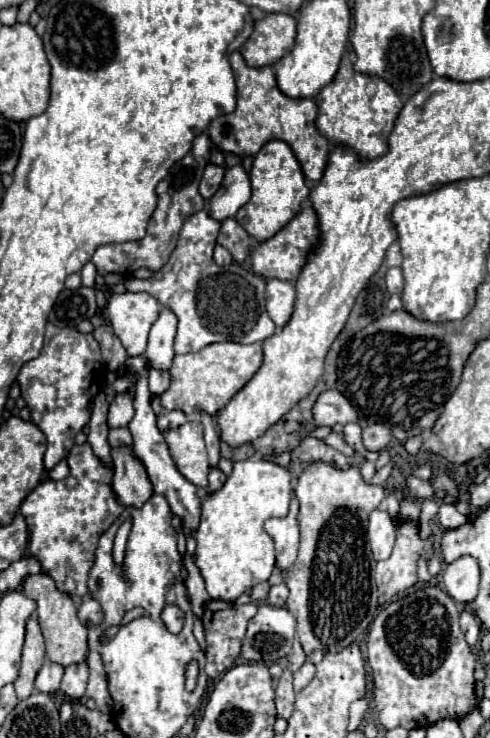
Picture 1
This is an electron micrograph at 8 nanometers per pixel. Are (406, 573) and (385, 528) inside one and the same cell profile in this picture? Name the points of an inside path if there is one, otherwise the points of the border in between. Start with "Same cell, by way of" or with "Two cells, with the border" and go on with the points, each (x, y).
Two cells, with the border (376, 561), (386, 560), (391, 555), (391, 552), (393, 551), (396, 542), (398, 523)

